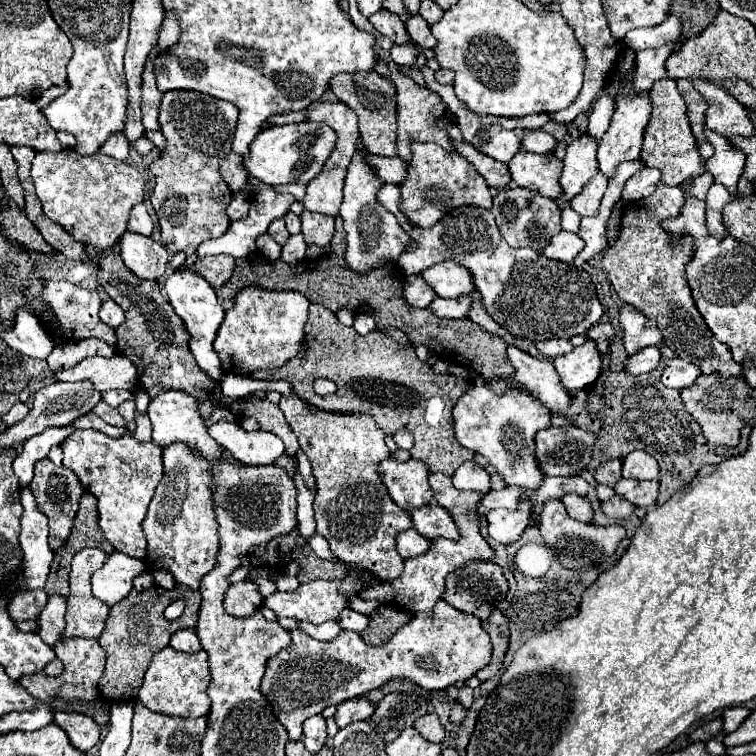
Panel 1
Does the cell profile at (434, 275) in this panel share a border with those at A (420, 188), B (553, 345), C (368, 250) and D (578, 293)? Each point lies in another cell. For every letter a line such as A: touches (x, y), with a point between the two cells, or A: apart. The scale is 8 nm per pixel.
A: apart
B: apart
C: apart
D: touches (456, 262)

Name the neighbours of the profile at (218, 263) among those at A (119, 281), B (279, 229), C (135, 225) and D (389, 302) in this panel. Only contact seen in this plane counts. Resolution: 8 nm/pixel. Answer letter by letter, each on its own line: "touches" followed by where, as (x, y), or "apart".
A: apart
B: apart
C: apart
D: touches (230, 277)

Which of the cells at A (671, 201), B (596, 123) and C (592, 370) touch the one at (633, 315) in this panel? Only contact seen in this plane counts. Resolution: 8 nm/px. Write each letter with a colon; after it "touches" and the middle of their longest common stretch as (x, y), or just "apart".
A: touches (647, 317)
B: apart
C: apart

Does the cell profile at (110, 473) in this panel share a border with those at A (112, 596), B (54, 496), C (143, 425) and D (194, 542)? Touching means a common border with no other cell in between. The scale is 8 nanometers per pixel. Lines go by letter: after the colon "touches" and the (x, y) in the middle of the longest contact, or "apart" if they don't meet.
A: touches (128, 555)
B: touches (75, 475)
C: touches (140, 440)
D: touches (149, 504)

